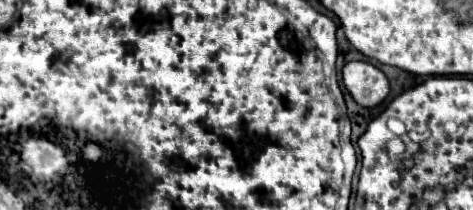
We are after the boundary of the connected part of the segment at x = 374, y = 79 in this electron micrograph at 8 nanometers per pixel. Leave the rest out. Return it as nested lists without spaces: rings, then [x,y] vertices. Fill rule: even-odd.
[[[348,62],[342,70],[342,82],[352,98],[364,108],[380,106],[390,94],[384,72],[368,62]]]

